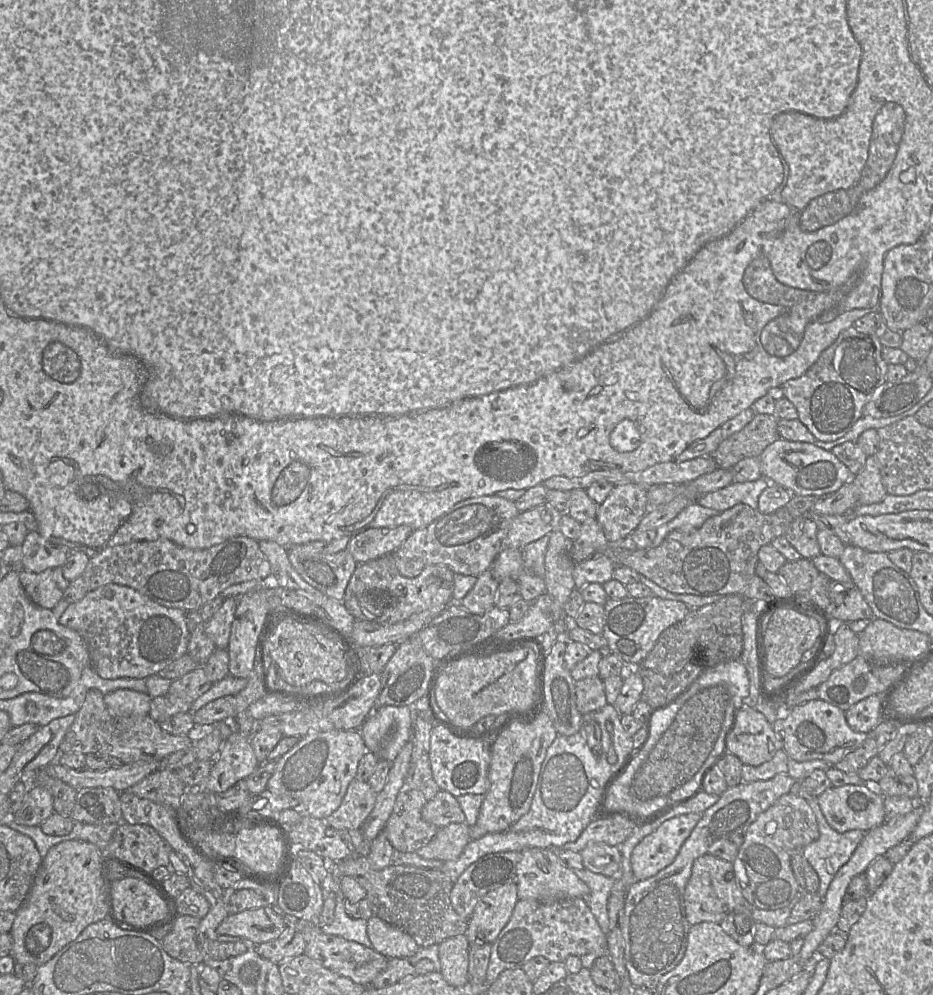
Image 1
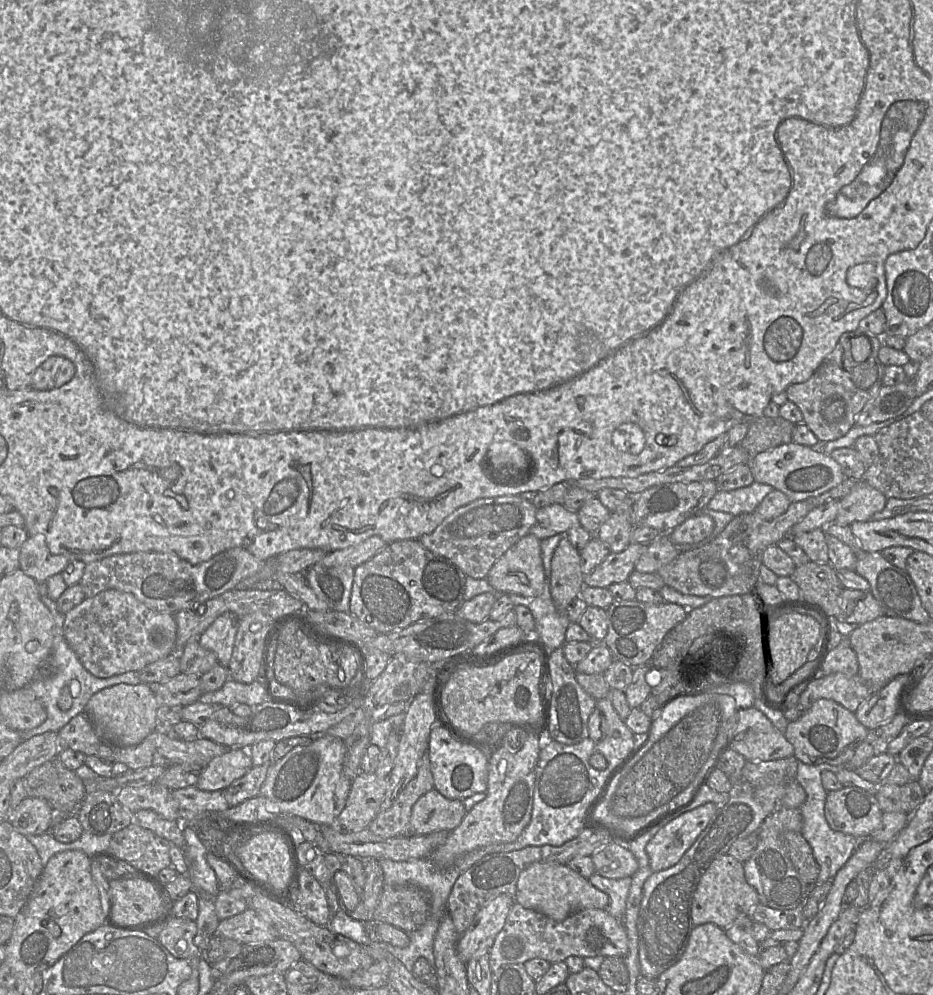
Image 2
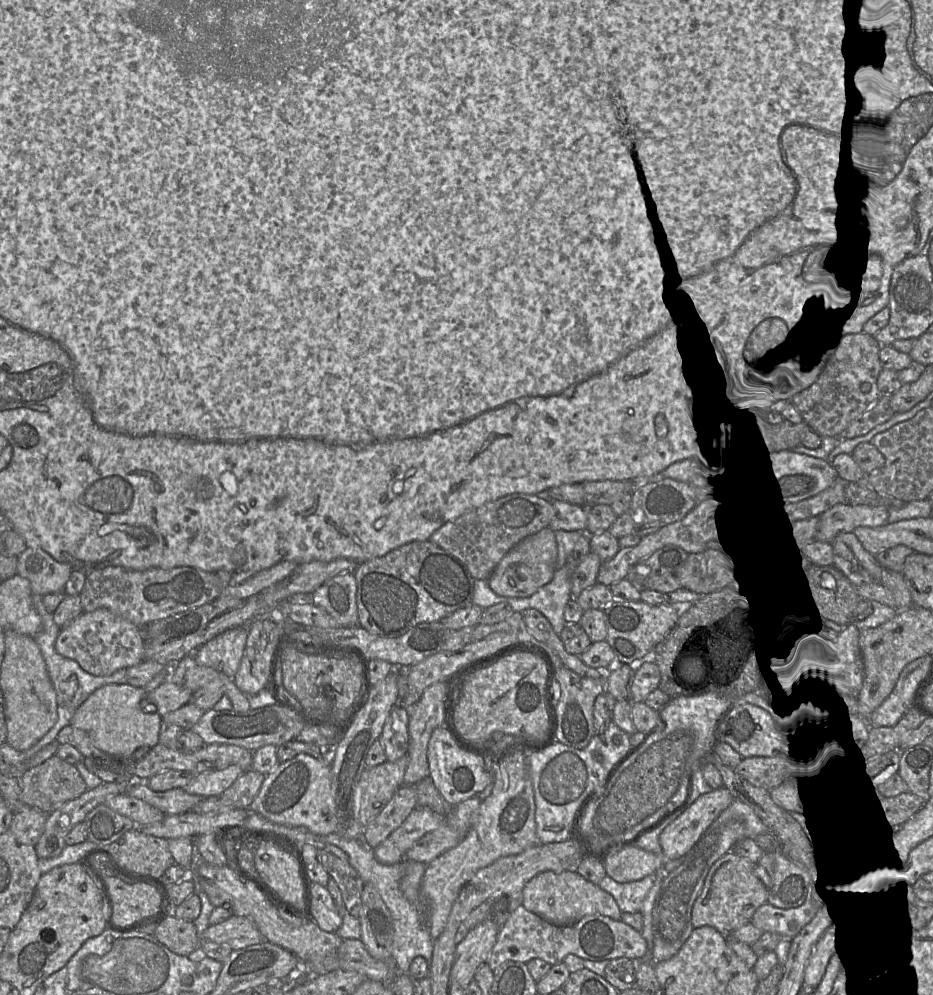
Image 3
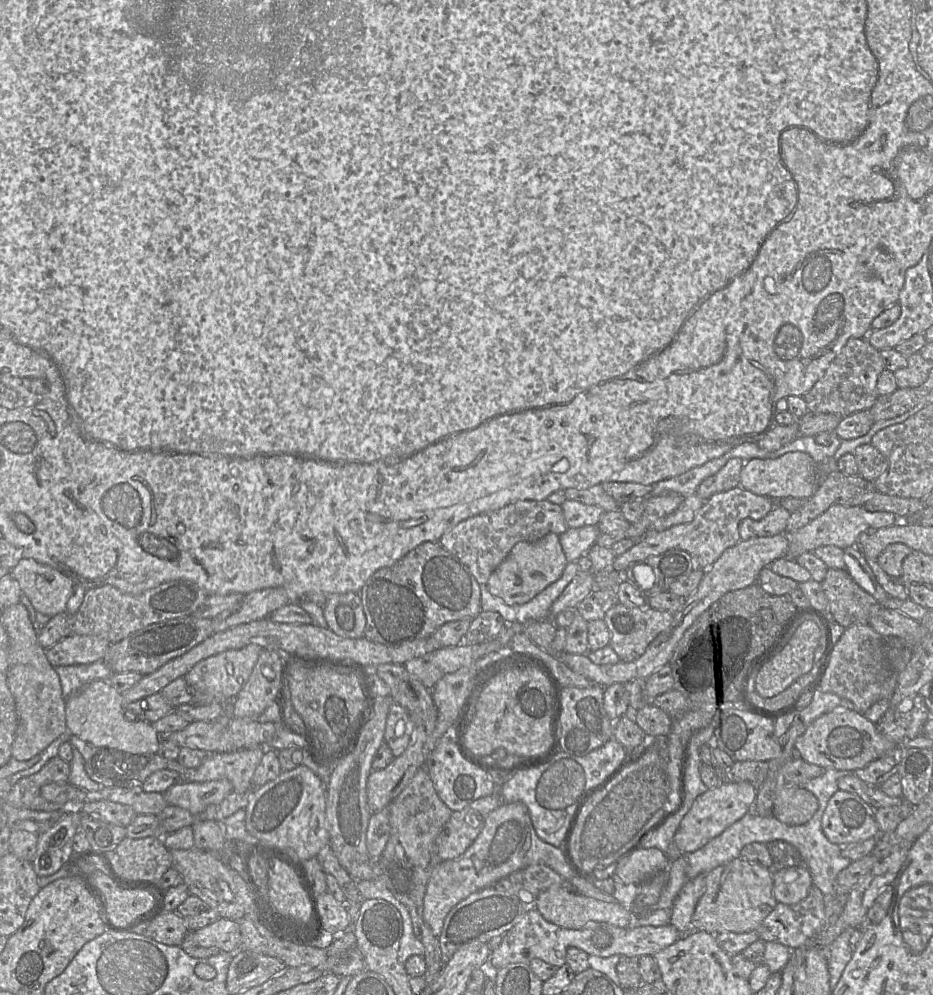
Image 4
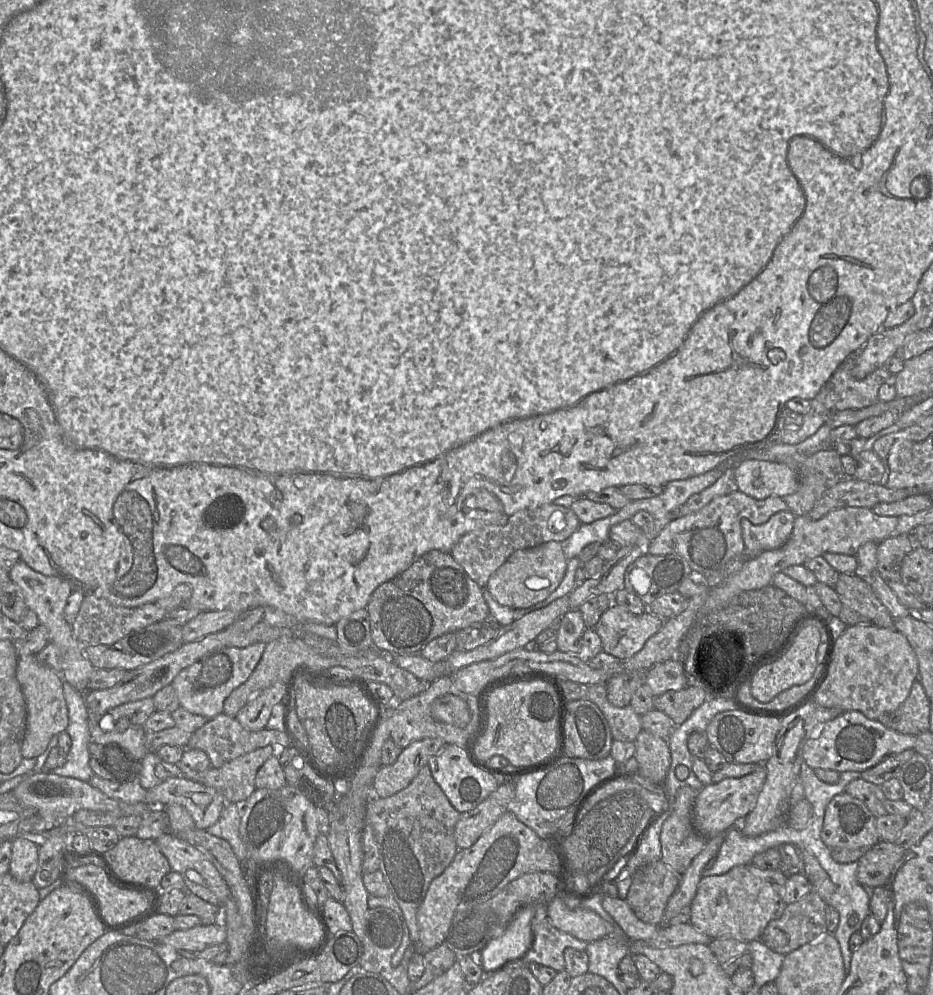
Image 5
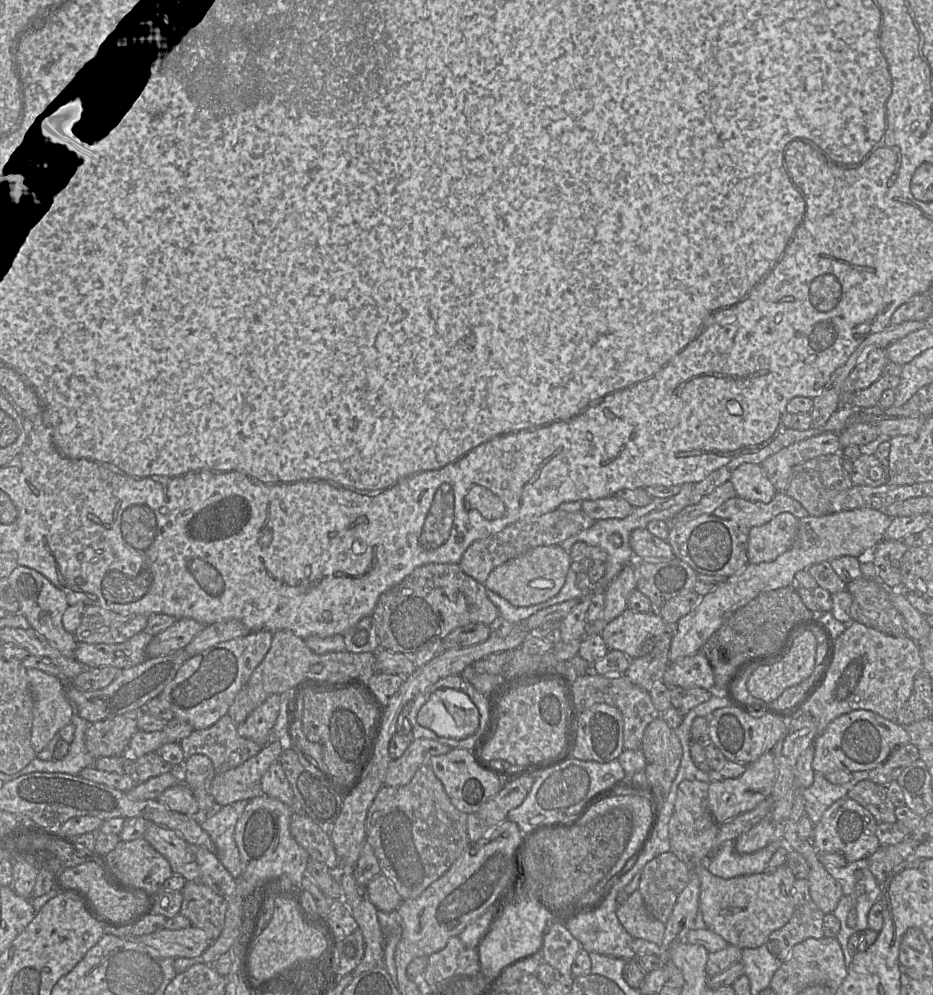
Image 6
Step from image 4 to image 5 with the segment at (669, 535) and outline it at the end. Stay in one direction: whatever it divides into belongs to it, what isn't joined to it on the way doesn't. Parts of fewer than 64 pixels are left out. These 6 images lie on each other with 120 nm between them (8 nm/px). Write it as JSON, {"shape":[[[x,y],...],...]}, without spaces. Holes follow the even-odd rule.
{"shape":[[[739,490],[714,498],[697,512],[673,519],[649,544],[647,553],[651,555],[678,554],[683,556],[693,571],[702,574],[722,569],[735,559],[745,558],[745,545],[742,538],[741,520],[747,519],[753,525],[766,523],[777,512],[787,511],[788,506],[783,498],[770,496],[763,500],[756,500]]]}

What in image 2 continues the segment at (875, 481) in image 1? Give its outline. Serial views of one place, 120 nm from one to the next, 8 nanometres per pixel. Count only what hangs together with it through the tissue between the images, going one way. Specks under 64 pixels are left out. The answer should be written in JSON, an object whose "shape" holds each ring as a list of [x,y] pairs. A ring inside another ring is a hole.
{"shape":[[[857,481],[848,495],[839,501],[839,511],[835,523],[850,526],[853,522],[872,520],[875,513],[882,511],[886,496],[866,481]]]}

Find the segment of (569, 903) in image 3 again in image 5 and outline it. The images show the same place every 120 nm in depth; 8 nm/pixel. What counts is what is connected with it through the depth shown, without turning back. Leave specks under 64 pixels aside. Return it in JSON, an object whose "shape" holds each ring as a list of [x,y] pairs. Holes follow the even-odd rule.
{"shape":[[[558,894],[546,905],[551,923],[579,940],[592,942],[615,934],[615,926],[589,909],[570,909]]]}

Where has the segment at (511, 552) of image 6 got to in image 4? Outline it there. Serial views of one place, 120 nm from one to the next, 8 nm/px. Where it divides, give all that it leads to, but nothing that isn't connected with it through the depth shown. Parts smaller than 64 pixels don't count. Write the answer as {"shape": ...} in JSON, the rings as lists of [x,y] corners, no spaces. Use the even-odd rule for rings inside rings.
{"shape":[[[519,500],[496,511],[476,515],[461,521],[444,533],[439,543],[456,555],[470,570],[477,582],[487,584],[490,575],[504,561],[511,549],[522,541],[534,542],[548,533],[567,531],[563,509],[546,500]]]}

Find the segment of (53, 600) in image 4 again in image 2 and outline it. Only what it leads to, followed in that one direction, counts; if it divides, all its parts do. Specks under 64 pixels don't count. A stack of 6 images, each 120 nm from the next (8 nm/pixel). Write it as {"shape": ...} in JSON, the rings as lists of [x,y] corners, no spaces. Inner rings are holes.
{"shape":[[[43,535],[28,537],[19,549],[20,569],[37,583],[47,582],[51,576],[62,573],[70,561],[64,555],[52,554]]]}

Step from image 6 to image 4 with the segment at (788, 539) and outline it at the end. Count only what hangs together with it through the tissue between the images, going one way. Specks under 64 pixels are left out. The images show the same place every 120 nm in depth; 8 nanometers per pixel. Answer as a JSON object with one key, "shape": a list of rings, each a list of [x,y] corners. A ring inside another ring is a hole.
{"shape":[[[777,503],[761,520],[750,518],[742,520],[739,524],[741,541],[785,533],[790,515],[790,512]]]}

